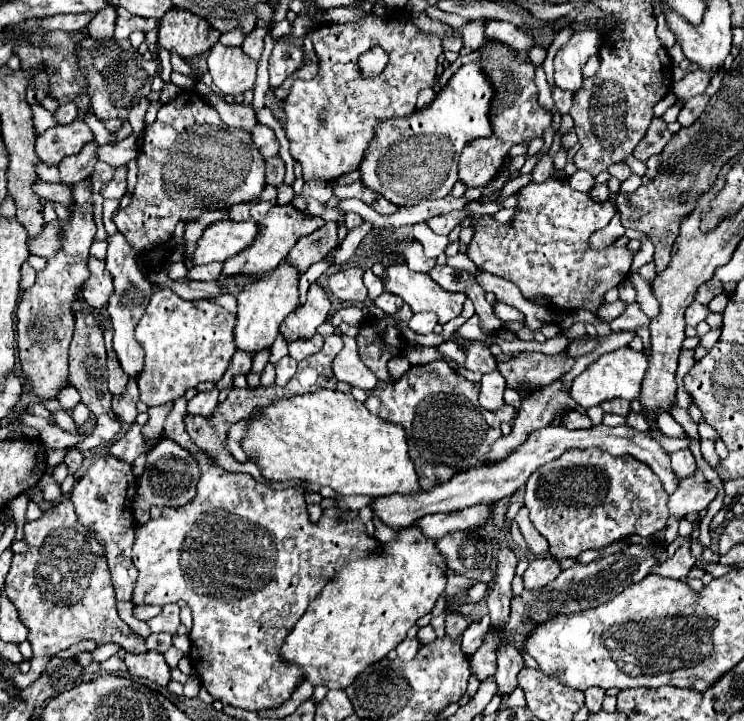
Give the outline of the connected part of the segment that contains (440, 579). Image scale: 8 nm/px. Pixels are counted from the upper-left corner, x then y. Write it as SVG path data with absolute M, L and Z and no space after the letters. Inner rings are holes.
M402 529L398 533L398 539L384 543L382 549L384 551L380 553L380 559L378 555L372 555L368 559L346 563L336 579L332 579L308 605L306 613L300 617L282 645L282 661L286 665L296 665L298 669L302 669L304 679L308 679L314 687L324 685L326 689L346 689L348 685L352 685L352 681L362 671L382 661L400 641L404 641L408 629L422 615L430 613L436 599L444 593L444 557L434 547L434 541L428 541L428 537L420 533L420 529Z

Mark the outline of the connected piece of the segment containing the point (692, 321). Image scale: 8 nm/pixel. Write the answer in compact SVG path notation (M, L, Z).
M692 303L688 309L686 309L686 325L690 325L690 327L696 327L702 319L706 319L706 315L708 315L710 311L708 311L708 307L704 307L704 305L700 305L700 303Z

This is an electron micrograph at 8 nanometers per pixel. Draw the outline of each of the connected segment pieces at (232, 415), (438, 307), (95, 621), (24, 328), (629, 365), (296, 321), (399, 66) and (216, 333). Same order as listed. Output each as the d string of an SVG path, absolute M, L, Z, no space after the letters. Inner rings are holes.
M234 387L234 389L228 393L226 401L214 409L212 417L198 417L198 415L196 415L196 417L186 417L186 431L188 431L188 435L192 437L192 441L194 441L202 451L206 451L206 453L214 459L214 463L218 463L218 465L224 467L226 471L244 471L244 473L250 473L256 481L269 486L271 481L263 477L260 467L258 467L256 463L252 463L252 461L240 463L240 461L236 461L236 459L230 455L230 451L226 449L226 439L228 439L228 429L230 429L236 421L248 419L246 413L250 413L254 407L266 407L266 405L270 405L270 397L276 397L276 391L274 391L274 389L276 389L276 387L260 387L260 389L254 389L254 391L250 391L250 389L246 391L246 389Z
M404 263L386 267L386 279L382 279L382 283L388 293L402 297L414 313L434 311L440 323L446 323L460 315L466 299L464 293L450 293L426 273L410 271Z
M56 503L38 521L26 523L24 525L24 541L28 543L26 553L14 553L12 567L6 575L6 595L16 605L20 621L28 627L28 641L32 643L32 651L34 651L34 657L30 659L30 665L32 665L30 671L26 675L14 675L14 685L18 685L18 689L24 689L30 683L34 683L46 669L46 663L56 653L72 647L74 643L78 643L82 639L94 639L98 645L114 641L130 653L148 651L144 639L140 635L136 635L120 619L118 609L116 609L116 599L114 599L114 587L110 581L110 571L106 567L104 549L96 541L94 533L82 531L82 525L78 523L78 517L72 509L72 503ZM58 529L72 529L74 533L54 533Z
M80 181L72 189L76 209L72 211L70 223L62 225L62 249L54 259L48 259L48 265L44 271L38 273L36 283L32 289L24 291L16 309L16 343L18 343L18 355L22 363L24 379L30 383L34 395L44 401L56 401L58 393L68 385L68 349L74 335L74 309L72 303L78 299L78 293L82 293L84 281L90 277L88 269L88 257L90 257L90 245L96 235L96 225L92 219L92 193L90 183Z
M622 347L622 349L616 349L616 351L604 353L592 365L588 365L586 371L582 371L572 381L570 395L584 409L600 405L602 401L616 399L616 397L632 401L640 395L640 387L642 387L642 379L644 379L646 369L648 369L648 357L644 353L634 351L632 347Z
M312 283L308 289L308 299L302 307L298 307L292 315L284 319L284 325L280 325L280 333L286 339L286 343L312 337L316 335L316 329L328 319L330 311L330 299L326 291Z
M394 11L390 21L382 21L376 15L368 15L366 19L362 19L362 23L320 23L308 35L318 55L318 75L312 81L294 81L288 97L280 101L280 109L284 111L282 125L286 137L290 139L290 155L304 169L304 181L332 183L340 175L346 175L360 167L360 161L364 161L364 153L372 143L376 125L380 125L380 121L392 117L408 117L408 113L416 111L418 93L426 87L432 87L436 81L436 59L442 53L442 39L436 35L420 33L412 23L410 15L404 11ZM372 45L380 45L390 55L390 61L380 75L364 77L358 67L358 59Z
M158 289L136 325L136 339L146 351L146 367L138 377L140 401L148 407L176 401L186 389L202 381L218 383L230 365L234 347L236 315L212 301L184 301L170 289Z

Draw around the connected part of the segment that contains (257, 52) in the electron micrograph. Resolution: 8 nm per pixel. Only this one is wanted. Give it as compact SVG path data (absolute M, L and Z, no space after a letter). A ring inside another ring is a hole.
M258 21L258 25L256 25L256 29L244 39L244 43L242 43L242 49L244 49L244 53L246 55L250 55L254 61L258 61L260 57L262 57L262 49L264 49L264 37L266 37L266 33L268 33L268 29L270 29L270 25L266 23L266 21Z

